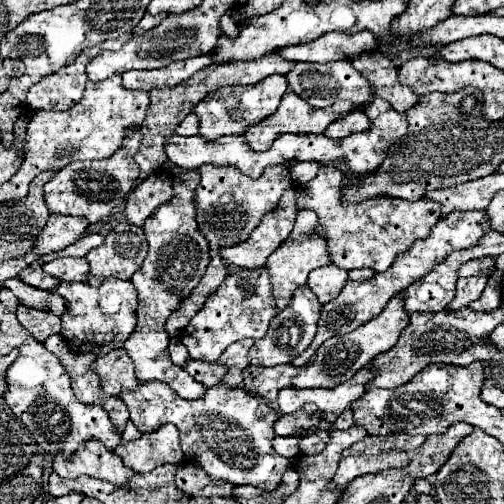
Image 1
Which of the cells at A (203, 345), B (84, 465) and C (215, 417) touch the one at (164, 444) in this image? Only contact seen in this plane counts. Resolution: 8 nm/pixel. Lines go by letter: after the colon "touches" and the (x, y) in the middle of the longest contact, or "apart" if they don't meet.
A: apart
B: touches (123, 462)
C: touches (178, 434)

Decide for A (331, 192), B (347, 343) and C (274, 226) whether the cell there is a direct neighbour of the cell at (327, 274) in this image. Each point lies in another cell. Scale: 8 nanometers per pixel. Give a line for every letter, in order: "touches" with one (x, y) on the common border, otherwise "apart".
A: touches (339, 267)
B: apart
C: apart

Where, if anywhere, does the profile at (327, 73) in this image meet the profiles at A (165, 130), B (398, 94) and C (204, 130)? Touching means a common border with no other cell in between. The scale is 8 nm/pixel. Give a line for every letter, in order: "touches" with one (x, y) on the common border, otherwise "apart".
A: touches (291, 69)
B: touches (364, 78)
C: touches (286, 81)

